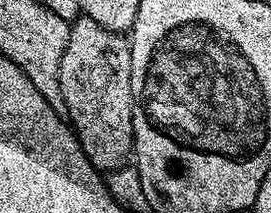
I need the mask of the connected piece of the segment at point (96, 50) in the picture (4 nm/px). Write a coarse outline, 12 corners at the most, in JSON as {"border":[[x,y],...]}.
{"border":[[79,18],[60,63],[68,122],[100,173],[134,154],[123,36]]}

